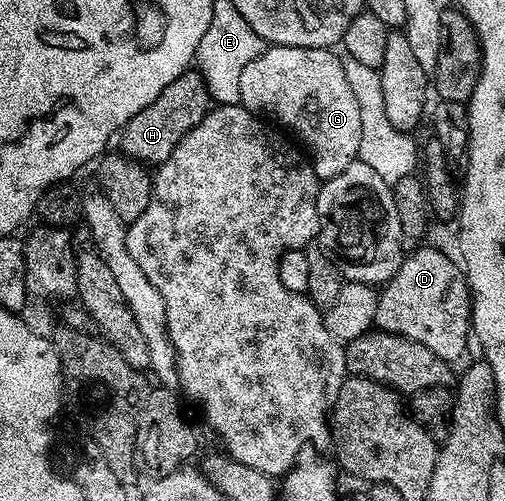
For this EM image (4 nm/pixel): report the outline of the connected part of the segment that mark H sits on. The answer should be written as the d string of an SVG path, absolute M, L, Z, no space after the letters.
M195 69L183 71L181 77L177 77L177 81L169 81L169 85L161 89L157 98L145 109L141 109L141 113L134 115L123 127L117 139L117 143L123 146L122 154L144 165L158 165L165 162L169 153L177 149L181 137L185 137L185 133L197 126L207 115L213 103L207 87L209 87L208 80Z

